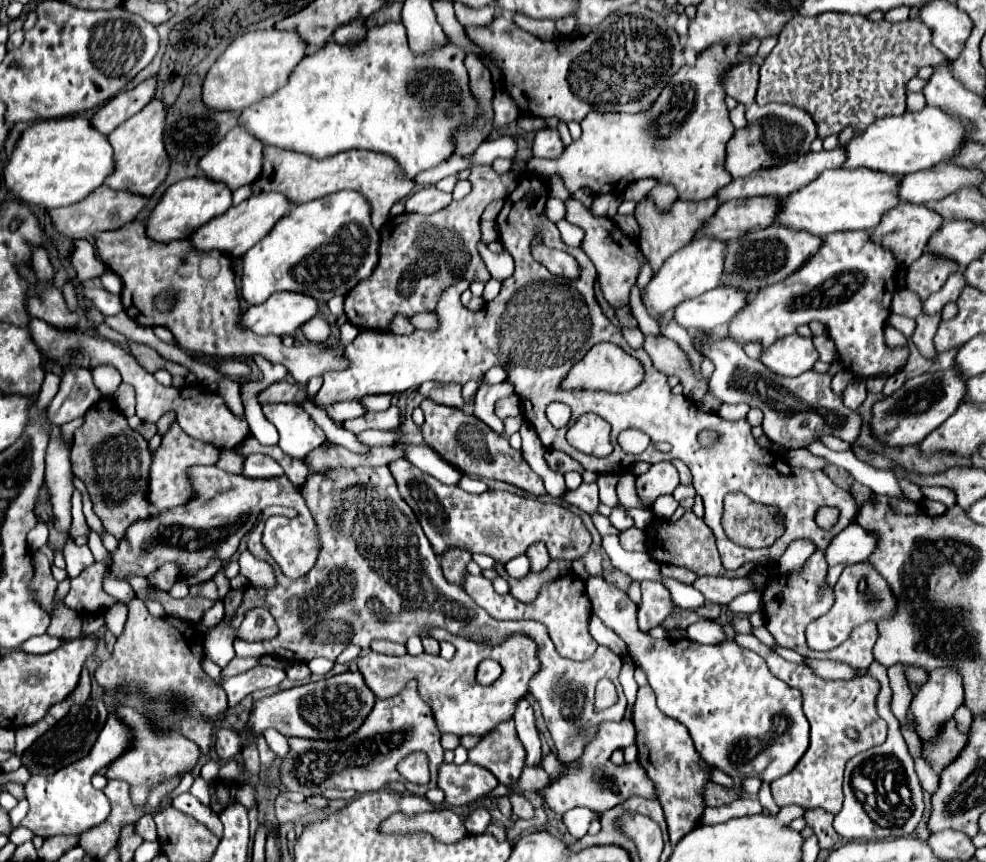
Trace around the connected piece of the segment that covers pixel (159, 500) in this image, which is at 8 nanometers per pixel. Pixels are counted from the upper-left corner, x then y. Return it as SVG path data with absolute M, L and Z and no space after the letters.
M174 422L170 430L164 434L164 440L160 448L154 452L154 462L150 470L150 488L148 488L148 500L156 510L170 510L176 506L188 504L196 494L192 494L190 478L188 478L188 468L196 464L206 464L212 466L220 458L220 448L208 442L198 442L196 438L184 434L180 426Z

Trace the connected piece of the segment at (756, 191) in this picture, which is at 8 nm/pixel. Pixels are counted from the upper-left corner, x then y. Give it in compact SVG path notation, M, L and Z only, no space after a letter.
M836 146L830 152L828 150L810 152L810 154L800 156L794 162L786 162L786 164L774 166L770 170L760 170L760 172L756 172L752 176L732 180L724 190L720 190L718 198L720 200L732 200L732 198L750 198L750 196L788 196L788 194L792 194L792 190L800 190L800 186L808 186L808 182L816 180L816 176L820 176L824 170L842 168L844 158L846 158L846 154L844 154L842 146Z

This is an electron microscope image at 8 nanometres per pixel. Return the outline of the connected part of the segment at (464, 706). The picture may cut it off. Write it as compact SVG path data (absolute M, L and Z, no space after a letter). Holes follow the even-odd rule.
M426 628L420 636L436 638L438 642L450 641L456 646L456 656L452 660L444 660L432 654L418 654L418 656L386 656L368 652L366 656L358 658L358 668L368 684L368 688L376 694L376 698L392 698L410 682L418 682L418 690L422 698L432 706L438 730L466 736L466 734L486 734L494 730L500 722L512 720L516 704L528 694L528 682L534 674L540 672L540 660L536 654L536 642L526 634L512 634L502 644L484 644L454 636L442 628ZM486 658L496 660L502 666L502 674L490 686L482 686L476 682L478 664Z

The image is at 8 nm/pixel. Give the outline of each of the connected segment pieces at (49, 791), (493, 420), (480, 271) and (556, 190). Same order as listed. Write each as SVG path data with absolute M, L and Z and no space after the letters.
M112 704L108 720L106 720L96 744L84 758L64 766L62 770L58 770L52 776L32 776L26 782L26 796L28 796L30 810L28 810L26 818L20 822L20 826L30 828L40 838L48 838L48 836L56 836L56 834L82 834L82 832L102 824L110 814L110 802L102 790L96 790L92 786L90 780L96 772L108 768L110 762L120 758L120 754L128 752L132 742L134 742L132 728L126 722L122 722L122 718L116 714L116 704Z
M480 382L480 390L478 390L478 394L476 394L474 414L476 414L482 422L488 422L488 426L490 426L492 430L496 430L498 434L504 434L504 424L502 424L502 420L498 420L498 416L492 414L494 402L496 402L498 398L506 398L506 396L510 396L510 394L514 394L514 390L508 388L506 382L494 384L494 386L488 386L488 384Z
M474 166L470 180L472 192L466 198L454 200L446 208L426 216L404 212L390 218L380 228L382 244L376 270L344 298L350 324L364 330L390 332L390 322L398 314L410 320L414 314L434 312L442 290L452 282L460 278L468 282L488 282L488 270L476 250L480 240L480 216L494 198L504 198L504 194L516 188L516 176L510 172L496 174L492 166Z
M553 176L549 181L549 195L565 201L572 197L564 186L564 182L558 176Z

